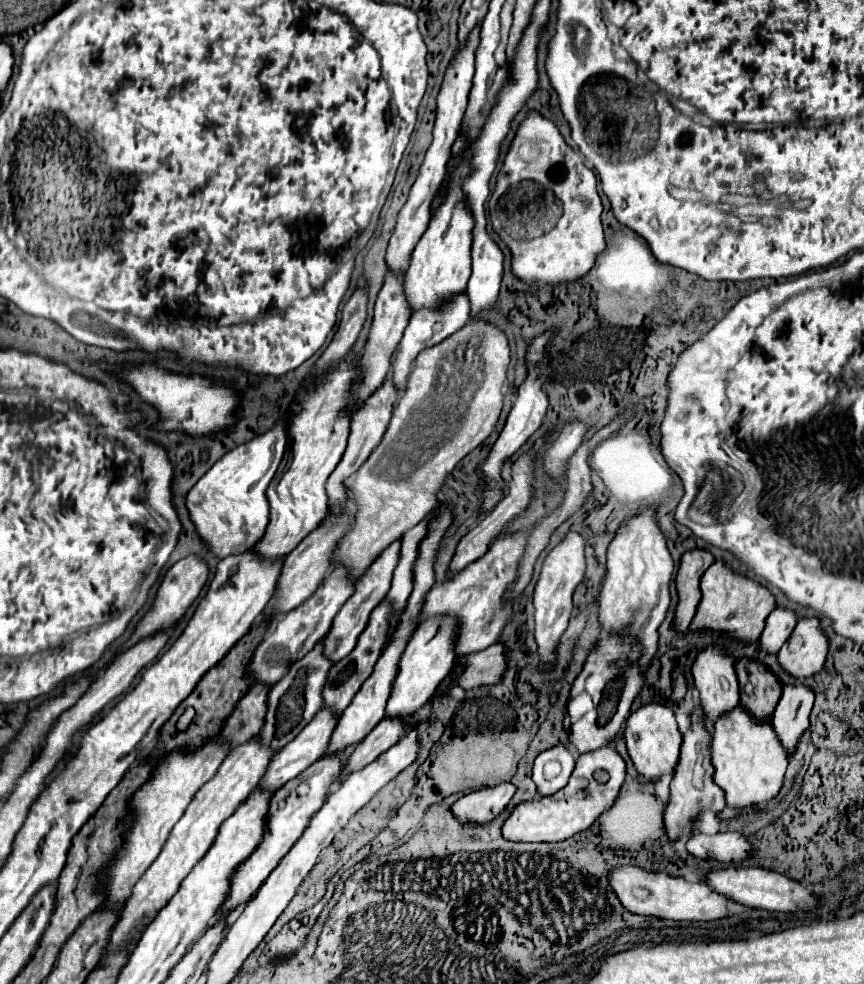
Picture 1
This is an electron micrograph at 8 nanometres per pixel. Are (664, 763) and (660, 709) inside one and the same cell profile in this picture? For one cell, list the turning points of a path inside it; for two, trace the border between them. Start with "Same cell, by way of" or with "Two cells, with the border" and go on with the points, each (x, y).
Same cell, by way of (656, 754)

